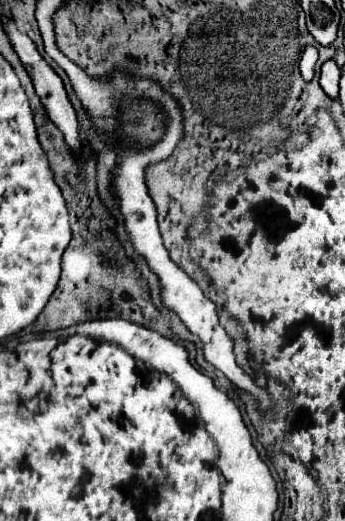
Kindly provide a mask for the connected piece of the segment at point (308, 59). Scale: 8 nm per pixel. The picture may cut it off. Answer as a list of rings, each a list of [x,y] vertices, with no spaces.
[[[306,46],[302,52],[302,58],[300,58],[300,72],[302,72],[304,80],[312,80],[316,60],[318,60],[318,50],[314,46]]]

